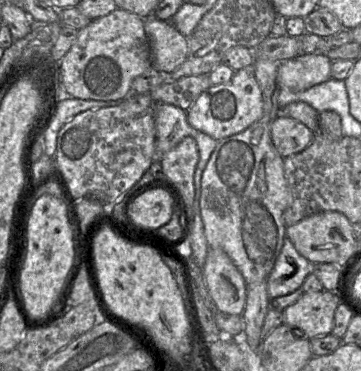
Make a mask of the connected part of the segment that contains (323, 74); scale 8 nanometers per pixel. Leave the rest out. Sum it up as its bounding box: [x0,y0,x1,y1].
[279,54,331,91]

